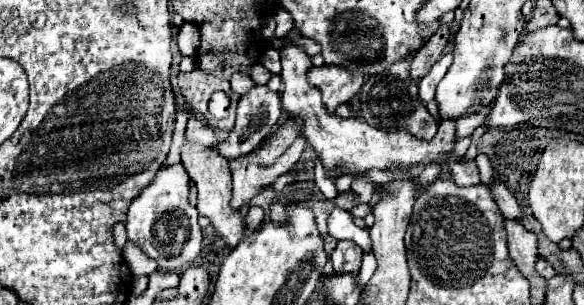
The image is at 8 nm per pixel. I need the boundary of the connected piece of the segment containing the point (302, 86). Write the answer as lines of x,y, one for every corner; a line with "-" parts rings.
286,43
280,49
282,57
282,107
290,117
300,117
304,121
304,137
314,147
316,155
320,157
326,173
332,173
332,169
340,169
344,173
364,173
370,169
386,169
388,165
430,165
440,163
444,171
450,173
452,181
458,187
478,185
480,183
480,171
474,159
466,159
464,155
454,155
454,143
456,143
456,123
454,121
440,121
438,133
434,139
416,139
408,129
376,129
364,121
358,119
340,119
338,115
324,113
324,105
320,101
320,93
308,85
308,69
312,67
310,57
306,51
294,43

